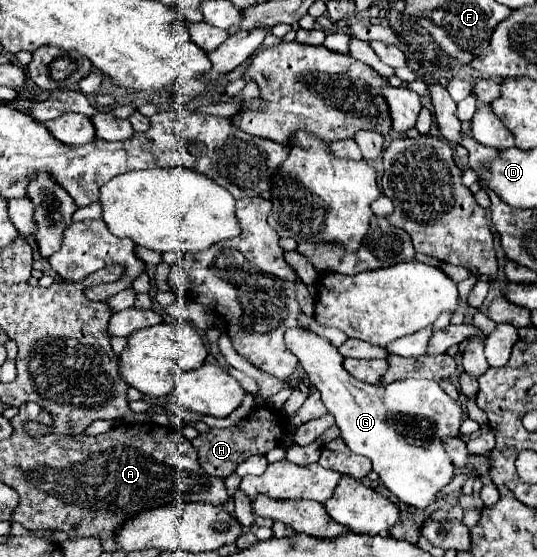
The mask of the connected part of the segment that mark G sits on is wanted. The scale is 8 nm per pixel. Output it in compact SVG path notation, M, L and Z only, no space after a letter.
M298 326L288 328L284 334L284 342L288 350L298 358L300 366L306 370L312 386L318 388L322 394L322 402L328 412L336 418L336 426L342 432L342 440L346 446L360 456L372 460L374 472L378 472L384 486L398 496L404 504L414 508L426 508L436 500L436 494L452 480L454 466L444 452L442 440L446 436L458 436L460 430L460 406L454 402L434 380L396 380L392 384L366 384L352 378L344 366L340 352L322 336Z

